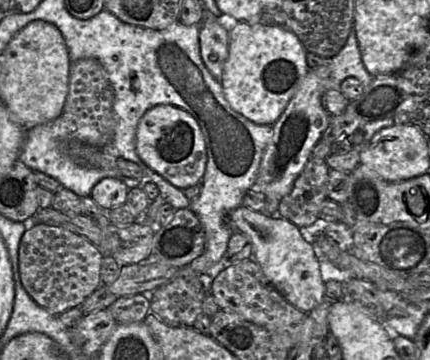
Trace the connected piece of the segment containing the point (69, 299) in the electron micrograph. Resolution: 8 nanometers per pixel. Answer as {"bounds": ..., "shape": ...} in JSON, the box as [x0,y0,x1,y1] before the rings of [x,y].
{"bounds":[18,222,101,315],"shape":[[[31,222],[18,249],[19,273],[24,289],[43,309],[59,315],[80,307],[100,285],[101,252],[85,238],[59,226]]]}

